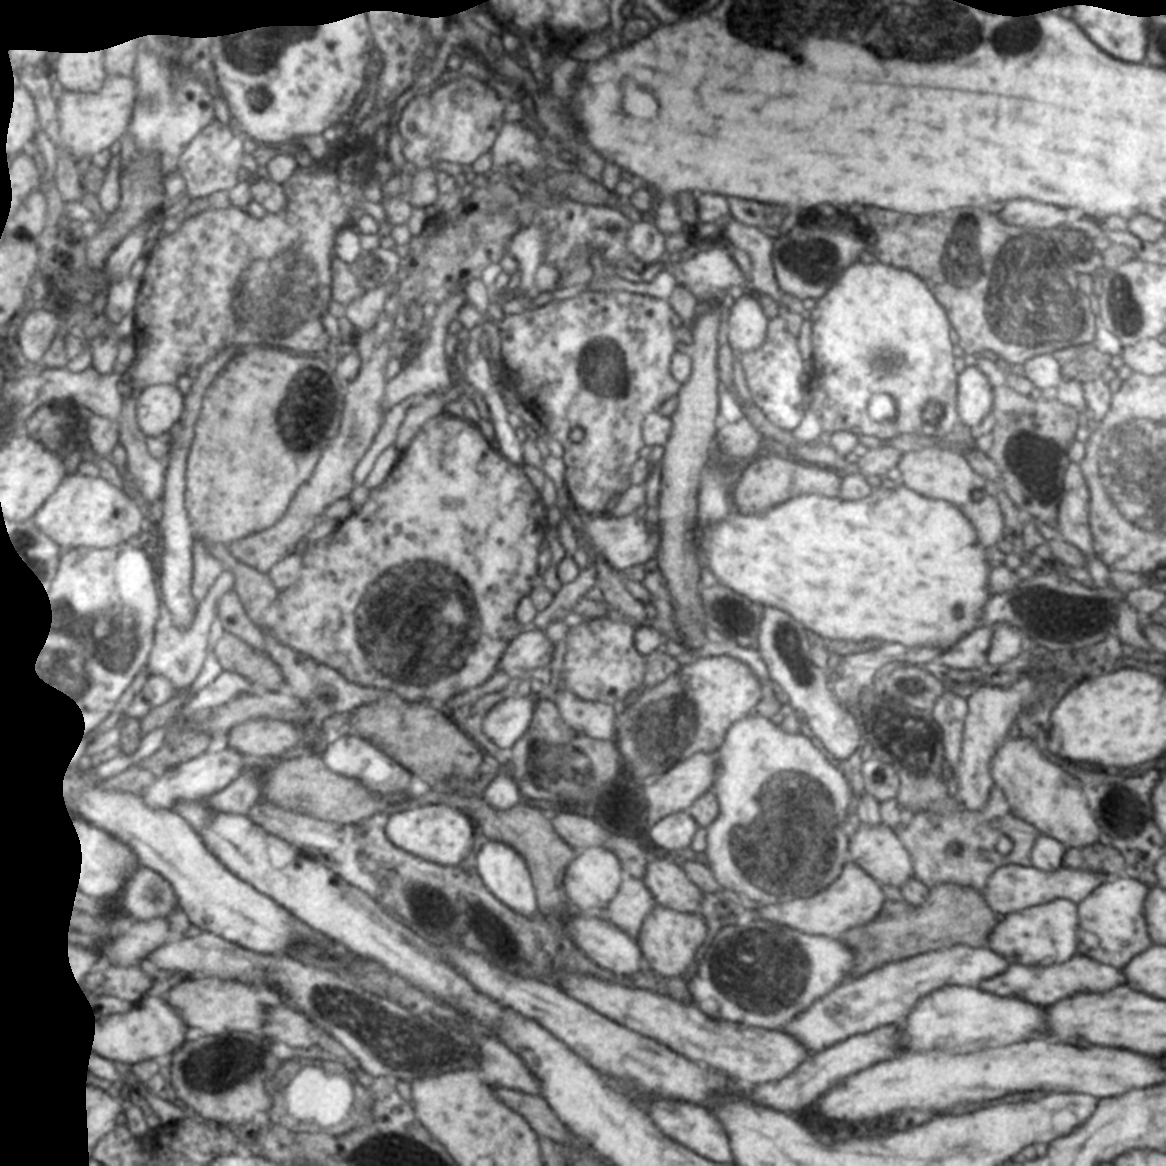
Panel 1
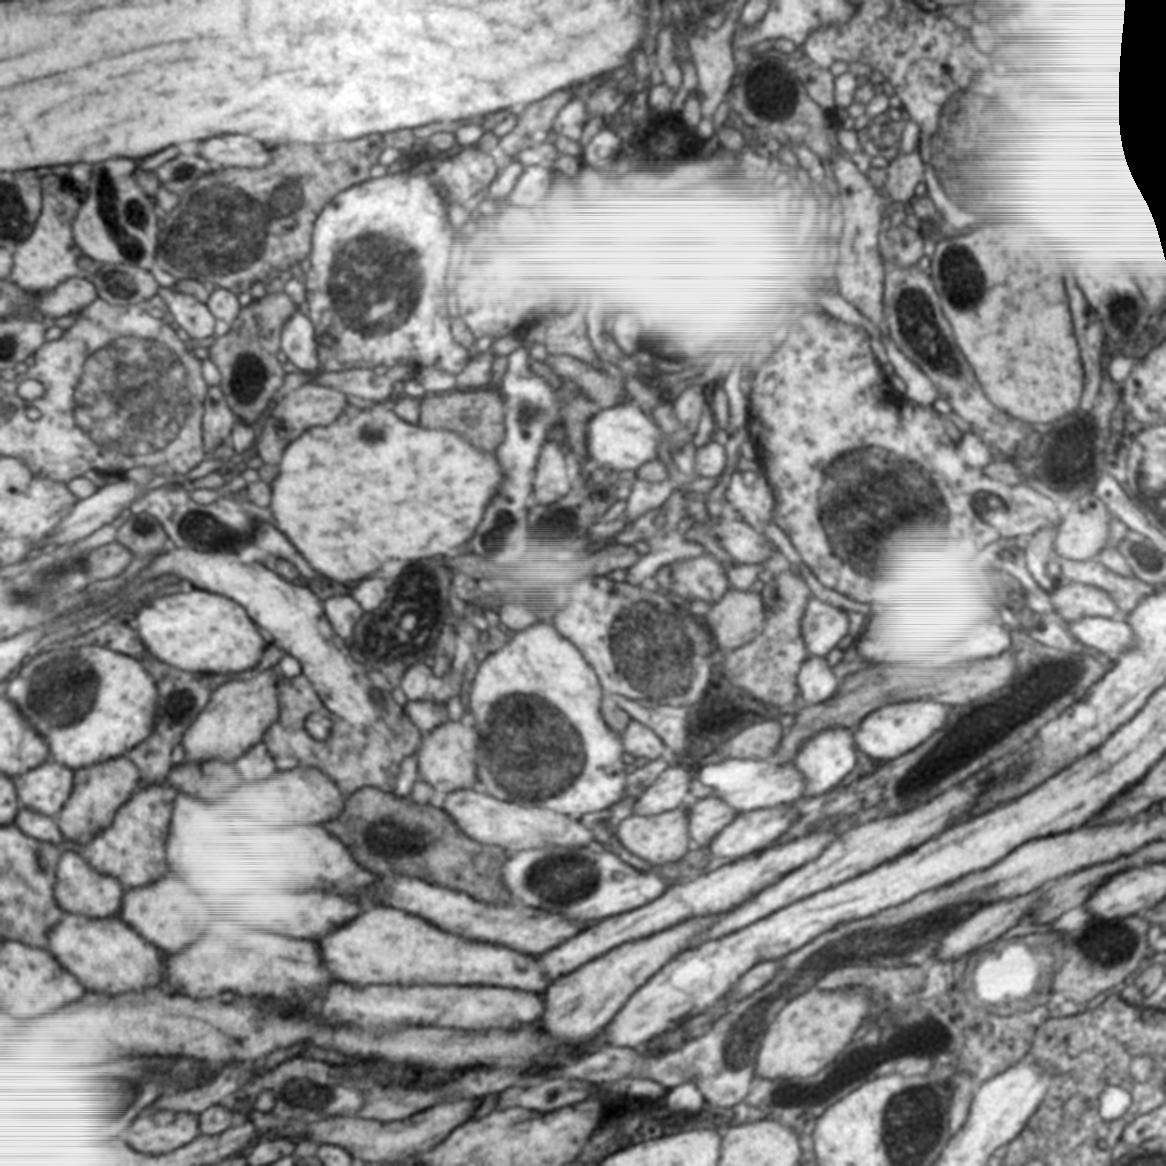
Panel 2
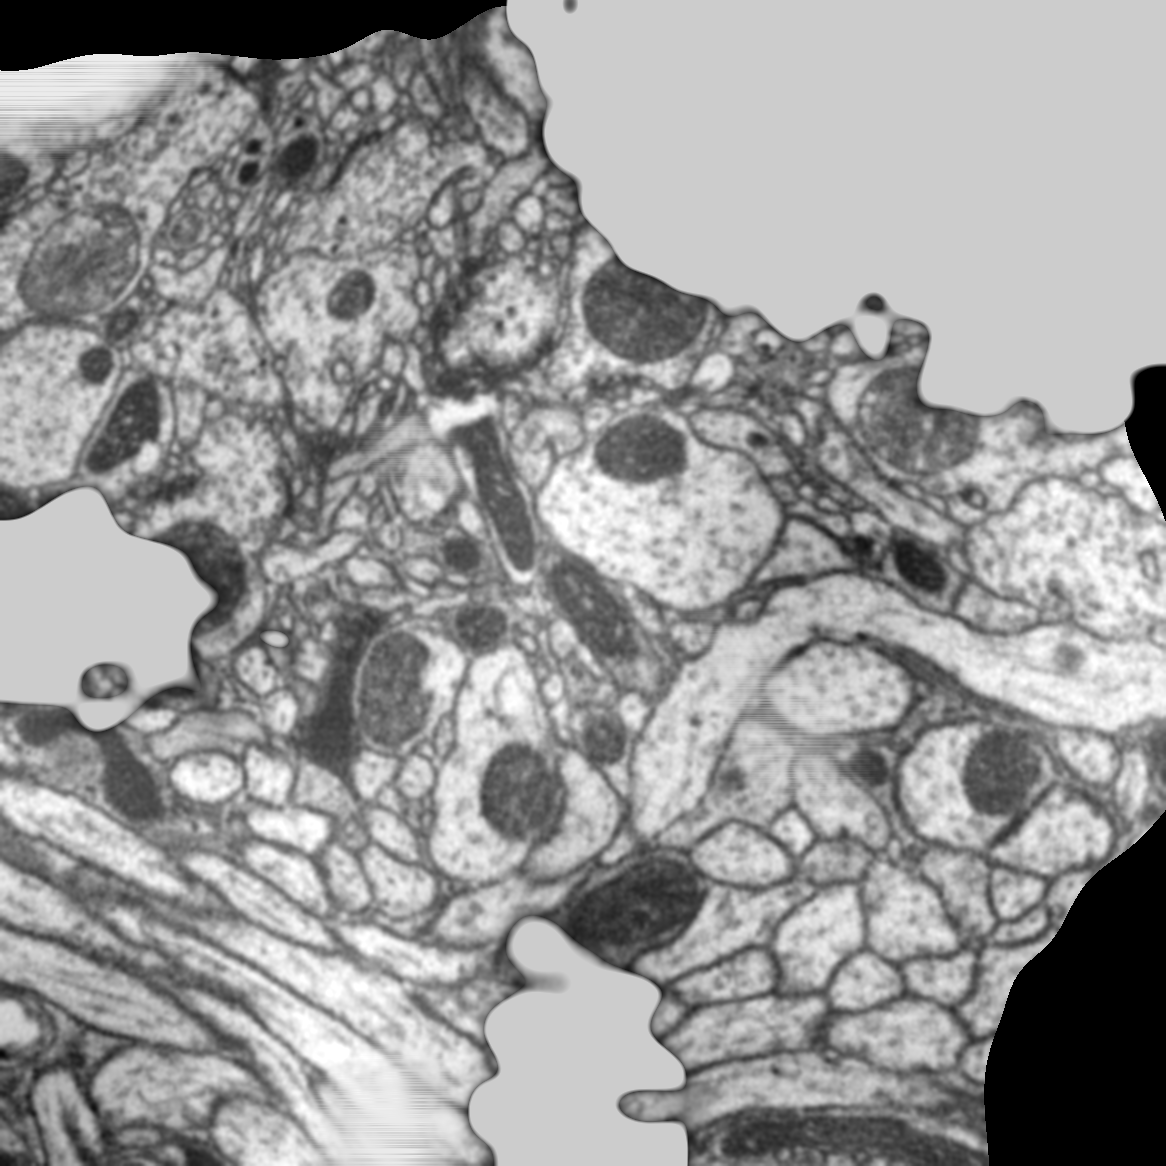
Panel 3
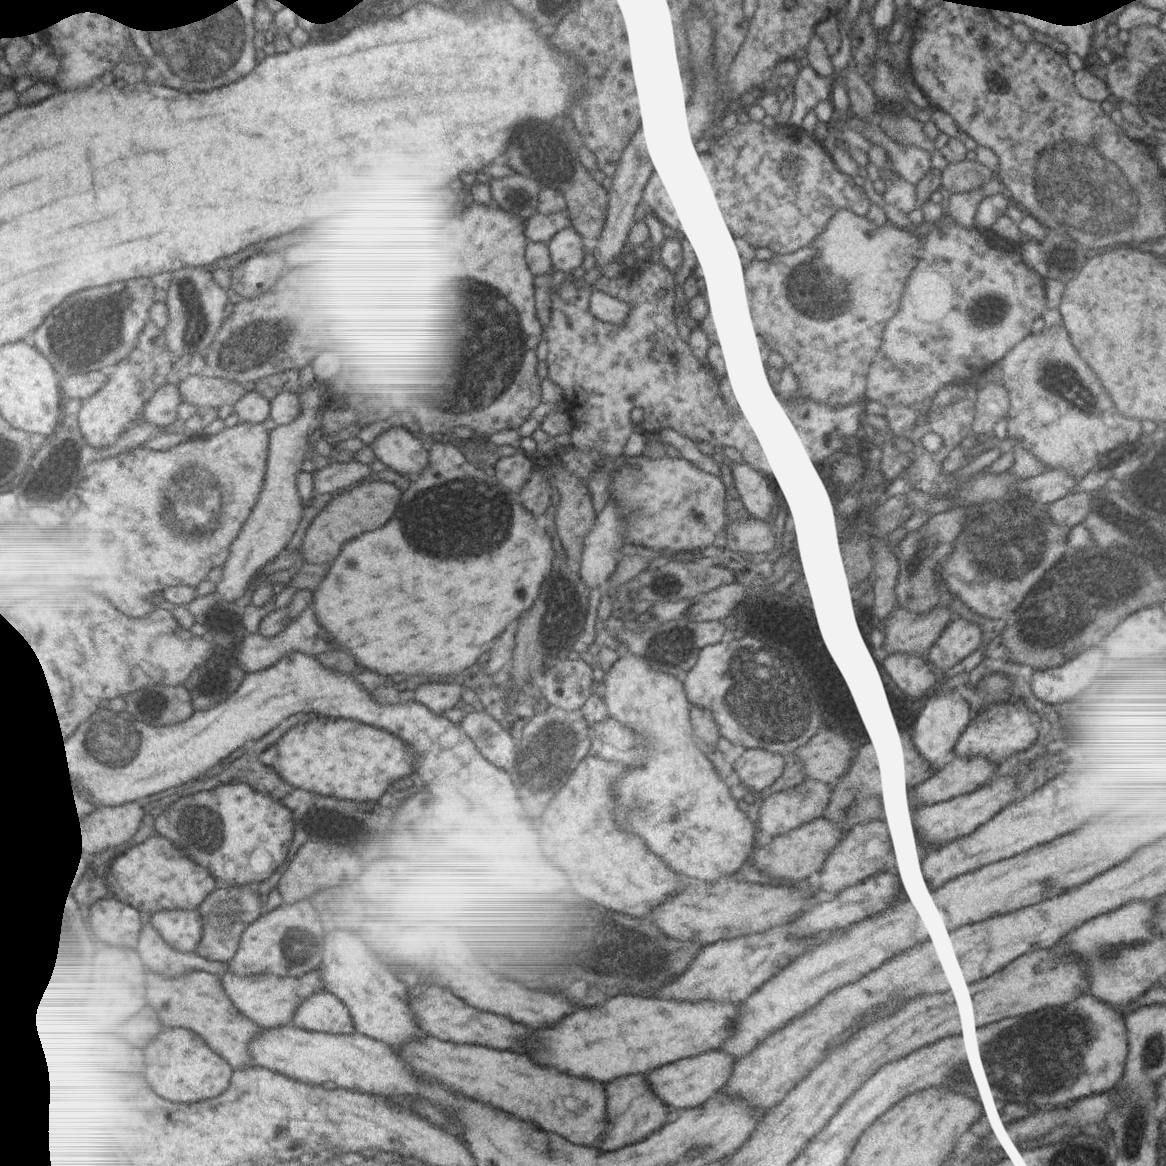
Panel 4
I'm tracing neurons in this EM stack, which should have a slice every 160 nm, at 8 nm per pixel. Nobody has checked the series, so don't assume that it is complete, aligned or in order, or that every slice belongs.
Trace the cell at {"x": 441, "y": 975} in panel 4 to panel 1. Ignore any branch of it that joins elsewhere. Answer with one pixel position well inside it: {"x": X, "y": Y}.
{"x": 1044, "y": 935}

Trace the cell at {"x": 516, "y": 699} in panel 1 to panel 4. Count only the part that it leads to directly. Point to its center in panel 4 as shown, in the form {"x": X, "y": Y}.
{"x": 960, "y": 639}

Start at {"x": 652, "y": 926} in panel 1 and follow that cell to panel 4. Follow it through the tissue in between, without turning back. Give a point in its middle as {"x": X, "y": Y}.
{"x": 795, "y": 855}

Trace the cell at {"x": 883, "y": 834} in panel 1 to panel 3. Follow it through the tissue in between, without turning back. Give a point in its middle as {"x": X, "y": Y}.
{"x": 590, "y": 815}

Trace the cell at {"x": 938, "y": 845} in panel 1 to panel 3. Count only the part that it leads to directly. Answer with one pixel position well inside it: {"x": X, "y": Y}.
{"x": 759, "y": 755}

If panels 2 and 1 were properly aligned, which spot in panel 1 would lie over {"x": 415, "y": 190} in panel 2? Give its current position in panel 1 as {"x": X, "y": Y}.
{"x": 840, "y": 263}

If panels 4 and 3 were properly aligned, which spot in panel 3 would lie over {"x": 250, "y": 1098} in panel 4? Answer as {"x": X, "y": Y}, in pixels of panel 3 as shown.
{"x": 931, "y": 1087}

